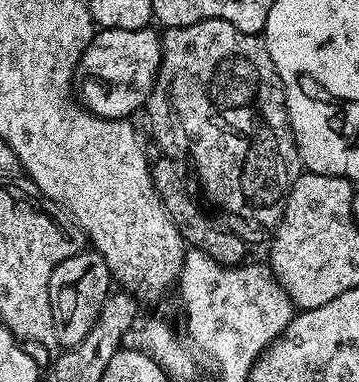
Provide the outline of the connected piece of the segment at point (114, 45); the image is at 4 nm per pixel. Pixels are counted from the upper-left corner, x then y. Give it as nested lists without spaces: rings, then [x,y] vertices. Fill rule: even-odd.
[[[153,28],[98,29],[77,65],[79,73],[75,82],[79,87],[79,101],[84,109],[100,118],[128,119],[133,116],[129,114],[148,103],[160,66],[161,34]]]

